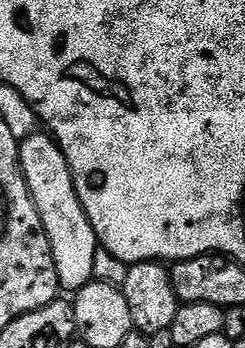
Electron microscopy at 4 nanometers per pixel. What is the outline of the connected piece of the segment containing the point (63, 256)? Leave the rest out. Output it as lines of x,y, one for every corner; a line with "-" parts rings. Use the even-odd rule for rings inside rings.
36,132
20,141
21,167
27,176
35,208
43,216
43,228
47,228
47,240
51,240
51,252
55,256
55,268
62,291
76,292
94,281
95,252
99,248
97,233
73,190
71,168
57,146
56,138
45,132

